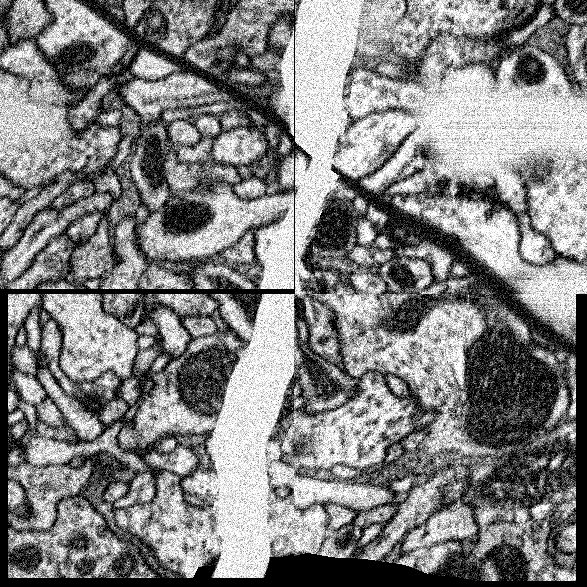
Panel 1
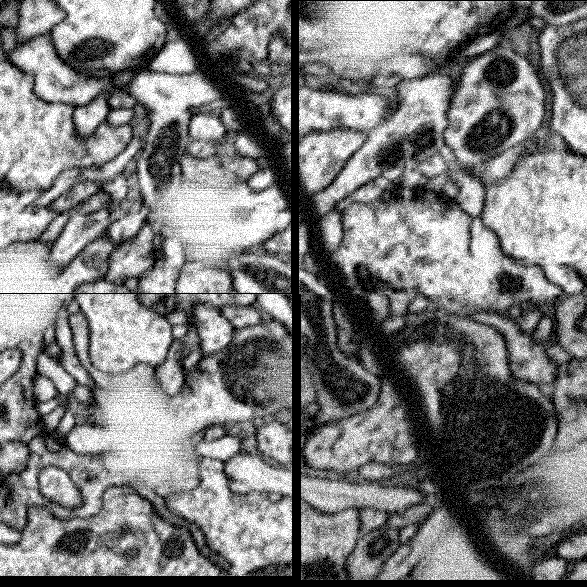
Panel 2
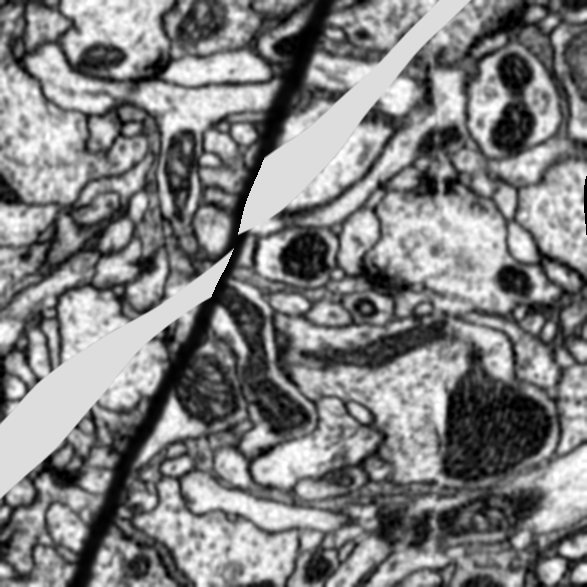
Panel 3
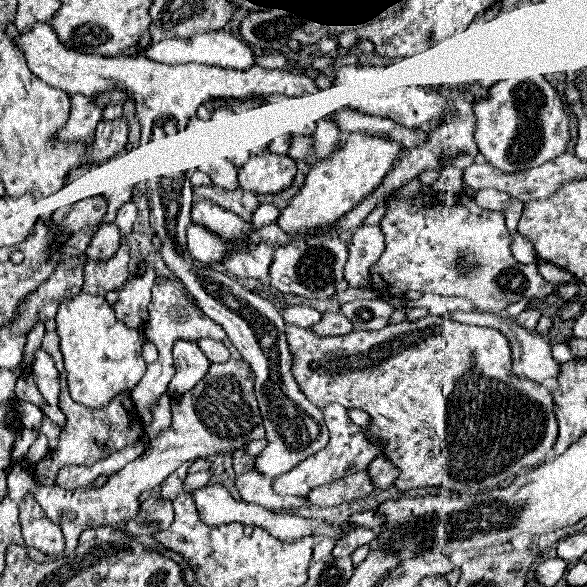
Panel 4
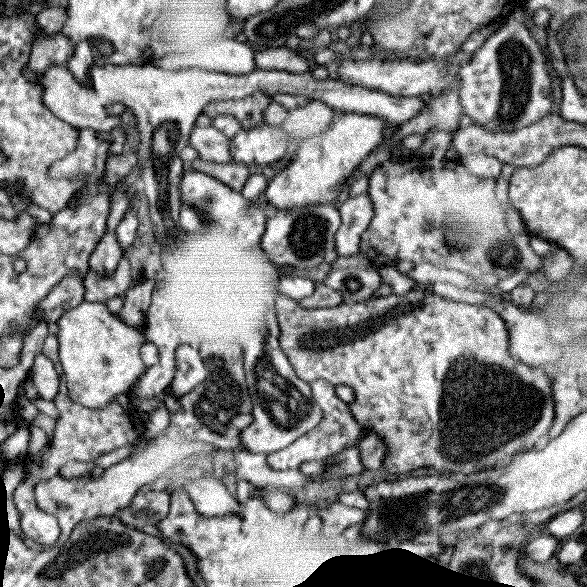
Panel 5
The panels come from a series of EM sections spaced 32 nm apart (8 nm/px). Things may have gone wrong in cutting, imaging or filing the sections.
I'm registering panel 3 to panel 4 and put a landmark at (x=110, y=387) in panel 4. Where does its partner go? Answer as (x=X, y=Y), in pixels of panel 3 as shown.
(x=135, y=393)

